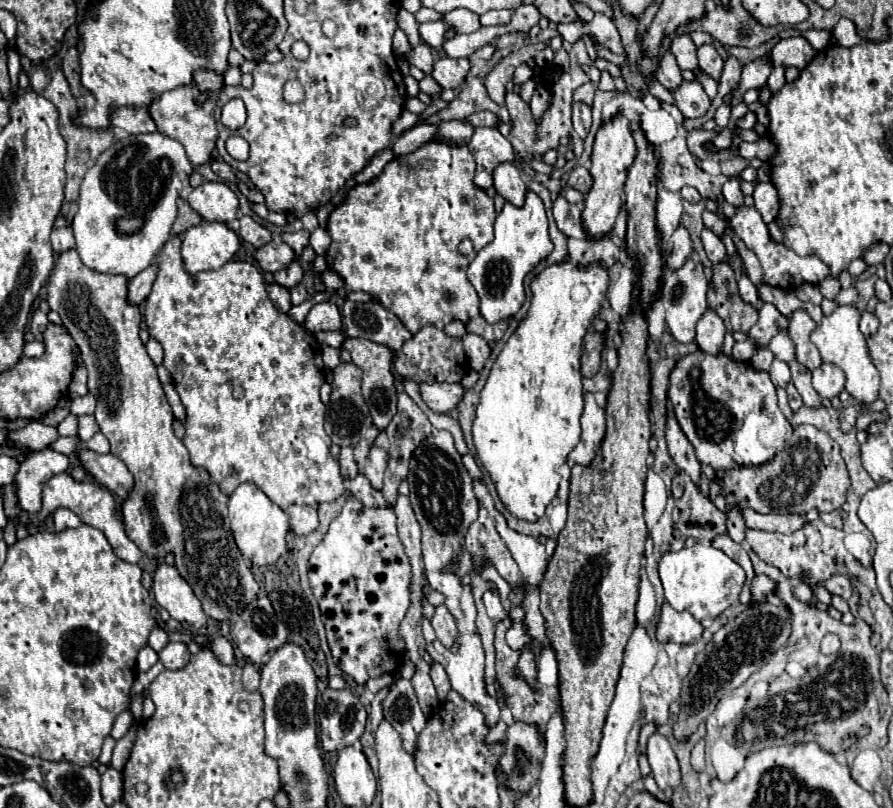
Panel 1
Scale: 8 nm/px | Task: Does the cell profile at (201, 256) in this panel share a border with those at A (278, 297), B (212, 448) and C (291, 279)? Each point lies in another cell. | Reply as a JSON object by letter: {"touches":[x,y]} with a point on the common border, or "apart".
{"A":"apart","B":{"touches":[202,270]},"C":"apart"}

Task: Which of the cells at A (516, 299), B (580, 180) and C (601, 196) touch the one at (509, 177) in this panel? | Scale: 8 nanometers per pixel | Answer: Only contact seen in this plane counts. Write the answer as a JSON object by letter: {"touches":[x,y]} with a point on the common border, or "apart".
{"A":{"touches":[515,204]},"B":"apart","C":"apart"}

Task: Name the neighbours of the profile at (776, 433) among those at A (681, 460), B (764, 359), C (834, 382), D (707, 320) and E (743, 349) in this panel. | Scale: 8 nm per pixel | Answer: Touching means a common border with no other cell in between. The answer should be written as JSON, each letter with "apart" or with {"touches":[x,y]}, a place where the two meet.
{"A":{"touches":[686,436]},"B":{"touches":[755,368]},"C":"apart","D":{"touches":[708,352]},"E":{"touches":[738,360]}}

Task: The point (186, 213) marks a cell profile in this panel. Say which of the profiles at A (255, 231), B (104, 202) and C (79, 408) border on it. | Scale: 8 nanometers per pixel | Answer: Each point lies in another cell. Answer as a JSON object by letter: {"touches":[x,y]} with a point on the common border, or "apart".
{"A":"apart","B":{"touches":[176,215]},"C":"apart"}

